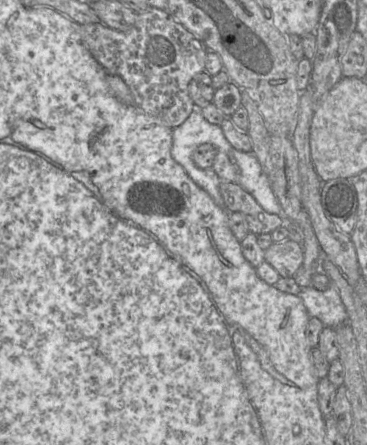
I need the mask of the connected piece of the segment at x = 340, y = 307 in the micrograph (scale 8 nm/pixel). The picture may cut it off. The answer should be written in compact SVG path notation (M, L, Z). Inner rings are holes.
M331 280L325 291L319 291L312 286L302 287L298 295L310 318L318 318L325 327L336 328L348 324L346 308L335 283Z

